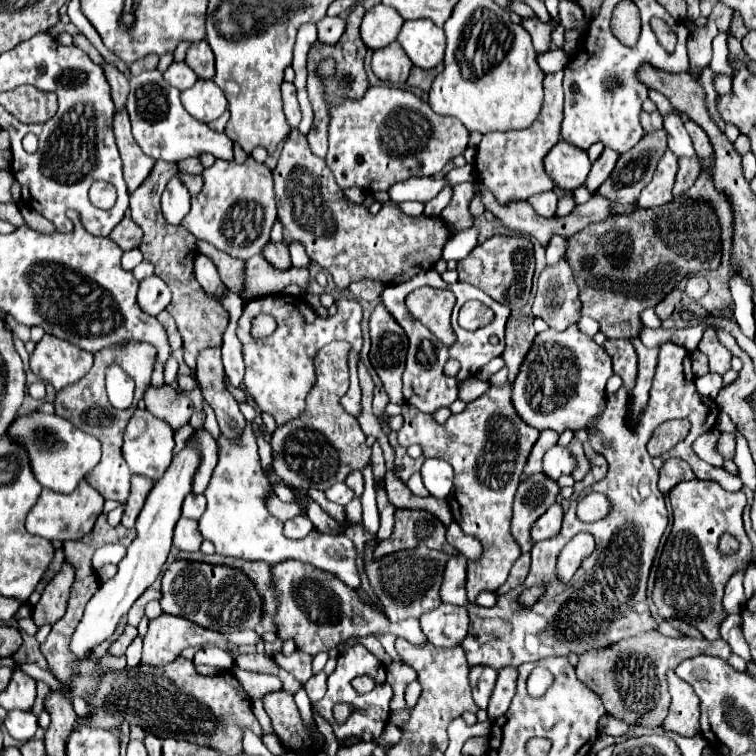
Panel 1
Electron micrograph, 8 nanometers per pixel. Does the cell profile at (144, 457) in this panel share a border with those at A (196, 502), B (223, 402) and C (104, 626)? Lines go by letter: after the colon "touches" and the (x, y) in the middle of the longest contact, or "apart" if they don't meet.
A: apart
B: apart
C: touches (165, 471)

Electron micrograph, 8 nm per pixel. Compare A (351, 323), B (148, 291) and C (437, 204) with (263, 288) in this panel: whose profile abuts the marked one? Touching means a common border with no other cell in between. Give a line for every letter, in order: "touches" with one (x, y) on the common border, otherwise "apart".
A: touches (263, 295)
B: apart
C: apart

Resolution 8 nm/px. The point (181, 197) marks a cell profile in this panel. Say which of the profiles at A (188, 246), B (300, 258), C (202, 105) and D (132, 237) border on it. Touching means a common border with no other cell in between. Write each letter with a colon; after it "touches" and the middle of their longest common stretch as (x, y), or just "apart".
A: touches (161, 205)
B: apart
C: apart
D: apart

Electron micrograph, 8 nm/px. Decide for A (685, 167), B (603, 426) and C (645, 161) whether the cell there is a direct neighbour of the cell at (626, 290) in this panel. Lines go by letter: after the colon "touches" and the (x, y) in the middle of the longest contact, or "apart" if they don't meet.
A: touches (681, 195)
B: touches (619, 338)
C: touches (624, 215)

